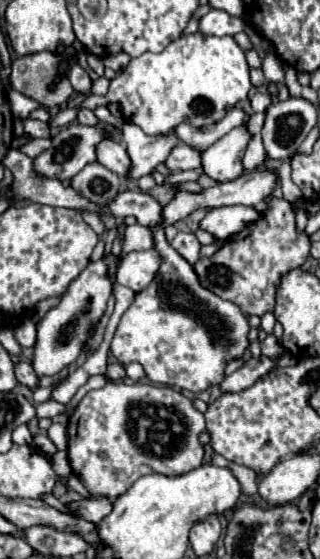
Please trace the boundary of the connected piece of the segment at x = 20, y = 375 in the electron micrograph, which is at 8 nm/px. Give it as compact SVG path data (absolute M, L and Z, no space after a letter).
M16 363L16 379L26 387L38 387L40 381L30 363Z

